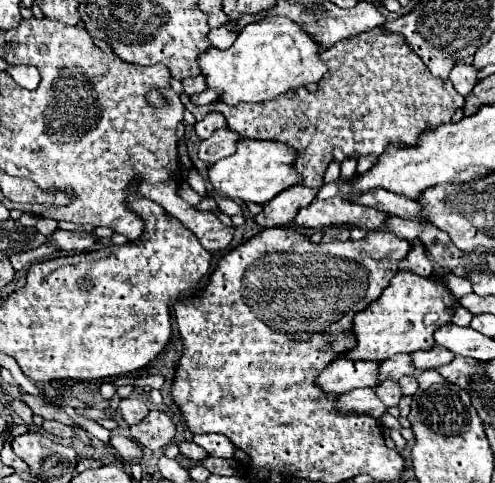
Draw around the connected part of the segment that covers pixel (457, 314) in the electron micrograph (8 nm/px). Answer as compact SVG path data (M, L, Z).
M458 302L454 304L454 314L452 314L452 322L458 324L458 326L470 326L470 320L472 320L472 314L462 308Z

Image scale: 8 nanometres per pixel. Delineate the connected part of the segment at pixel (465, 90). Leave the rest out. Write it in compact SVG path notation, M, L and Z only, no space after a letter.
M458 64L452 68L450 72L450 82L454 84L454 88L458 90L458 94L468 96L474 88L474 84L478 82L478 68L474 68L472 64Z

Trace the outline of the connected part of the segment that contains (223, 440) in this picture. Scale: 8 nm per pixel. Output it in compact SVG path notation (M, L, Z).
M196 434L194 442L202 446L210 456L233 459L235 446L224 434Z

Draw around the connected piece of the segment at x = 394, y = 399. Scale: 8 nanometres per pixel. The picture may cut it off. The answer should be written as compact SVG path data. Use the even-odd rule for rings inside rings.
M386 380L384 384L380 384L376 390L376 396L380 396L380 400L384 402L384 406L396 406L400 402L400 386L398 382L392 382L392 380Z

